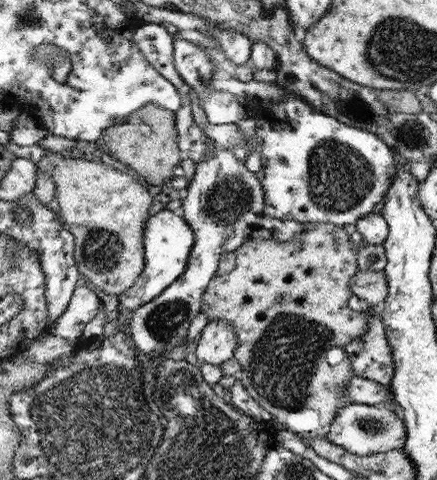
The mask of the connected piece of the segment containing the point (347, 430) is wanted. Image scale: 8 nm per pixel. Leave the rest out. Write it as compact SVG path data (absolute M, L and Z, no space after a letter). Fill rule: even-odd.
M352 403L342 407L336 415L327 439L359 456L404 449L407 430L400 414L386 405Z

